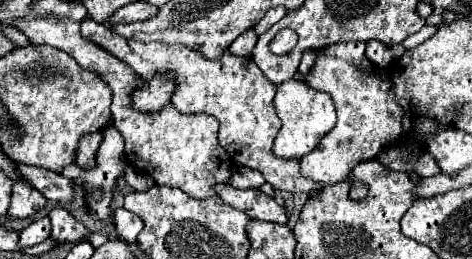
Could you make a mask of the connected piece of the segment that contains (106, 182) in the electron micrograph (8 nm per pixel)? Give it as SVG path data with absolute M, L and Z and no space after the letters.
M110 126L104 134L102 146L96 154L96 168L94 170L78 170L78 166L70 164L62 170L66 178L78 178L84 180L86 186L86 202L92 212L92 216L100 220L112 220L110 202L112 202L112 188L116 180L122 176L126 166L124 158L124 138L120 132Z

